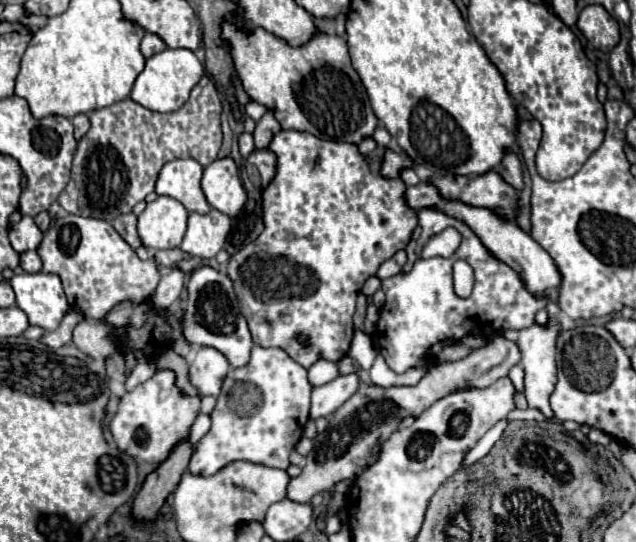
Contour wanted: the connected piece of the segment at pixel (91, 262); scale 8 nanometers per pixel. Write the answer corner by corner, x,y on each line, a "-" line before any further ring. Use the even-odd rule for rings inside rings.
79,215
59,217
43,235
37,253
43,261
43,271
61,277
71,309
79,309
85,317
95,321
103,319
113,305
125,299
141,303
155,291
161,279
155,261
141,261
133,247
105,219

